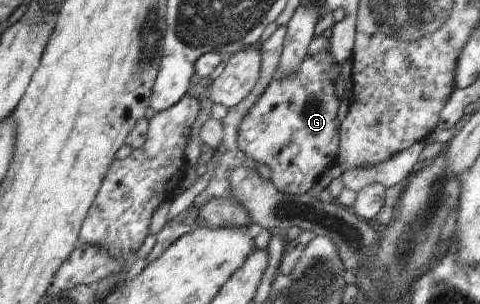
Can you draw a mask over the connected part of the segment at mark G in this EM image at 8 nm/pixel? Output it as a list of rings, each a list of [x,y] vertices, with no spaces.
[[[320,34],[312,38],[307,54],[289,76],[276,72],[261,96],[242,116],[237,129],[239,148],[256,162],[269,167],[270,181],[278,191],[290,195],[303,194],[322,176],[324,169],[335,165],[339,152],[341,120],[337,116],[341,100],[336,96],[336,86],[328,76],[335,59],[330,54],[329,39]]]

